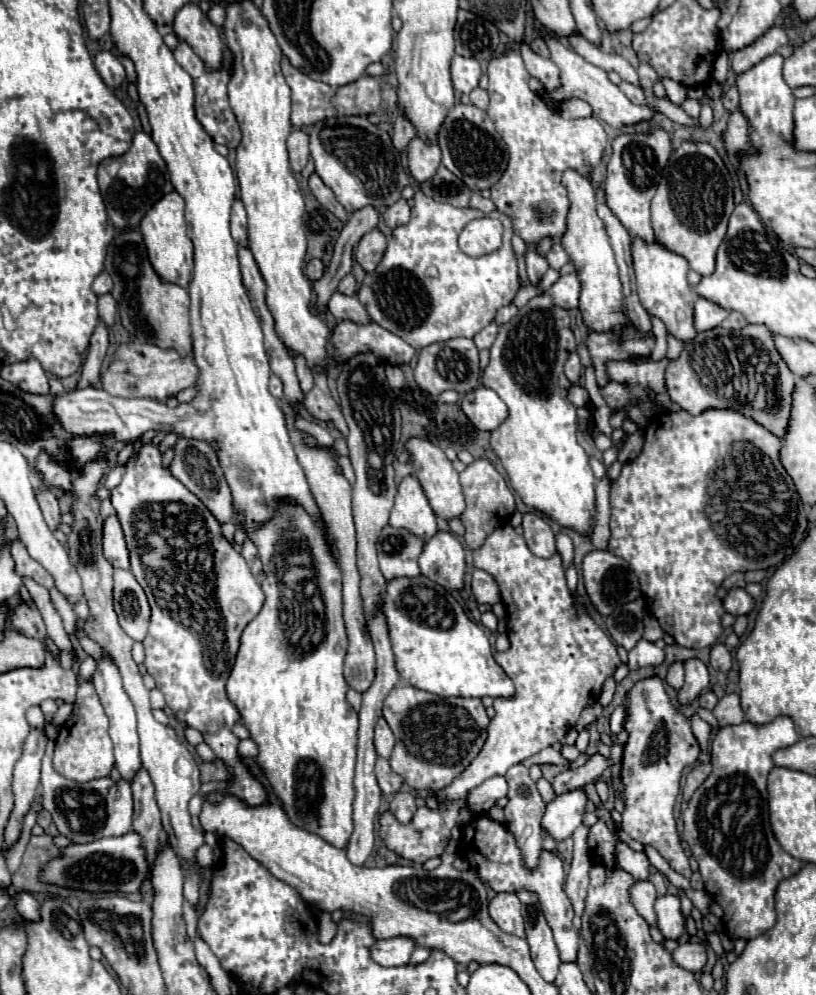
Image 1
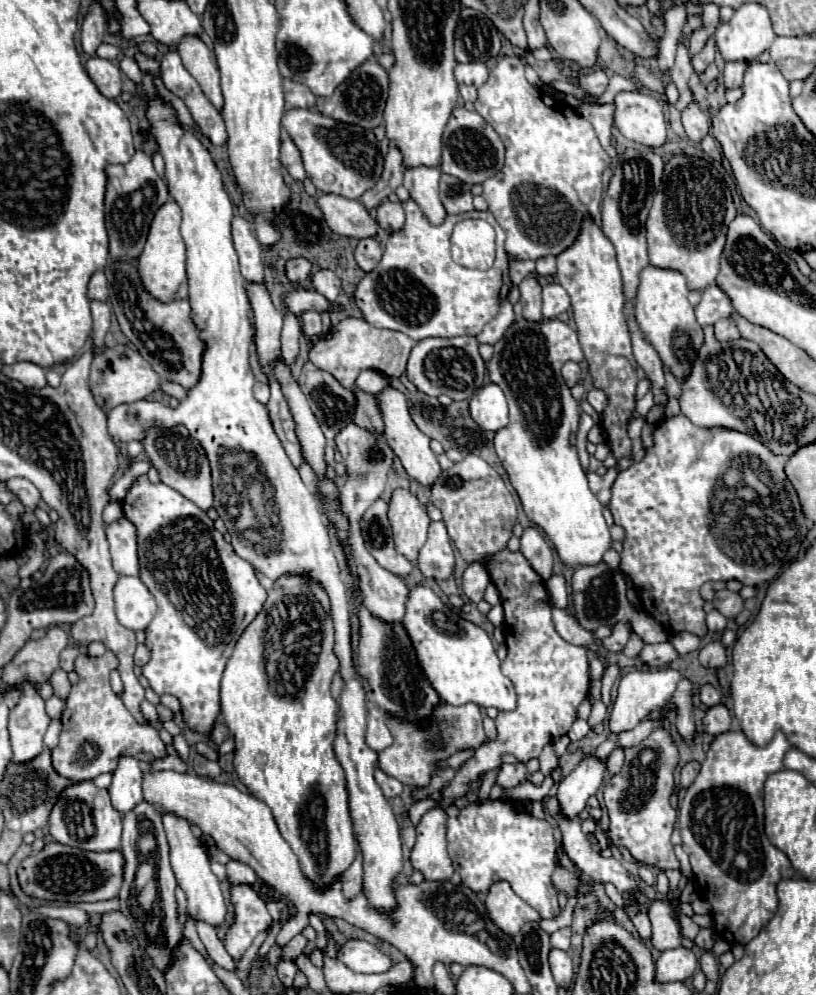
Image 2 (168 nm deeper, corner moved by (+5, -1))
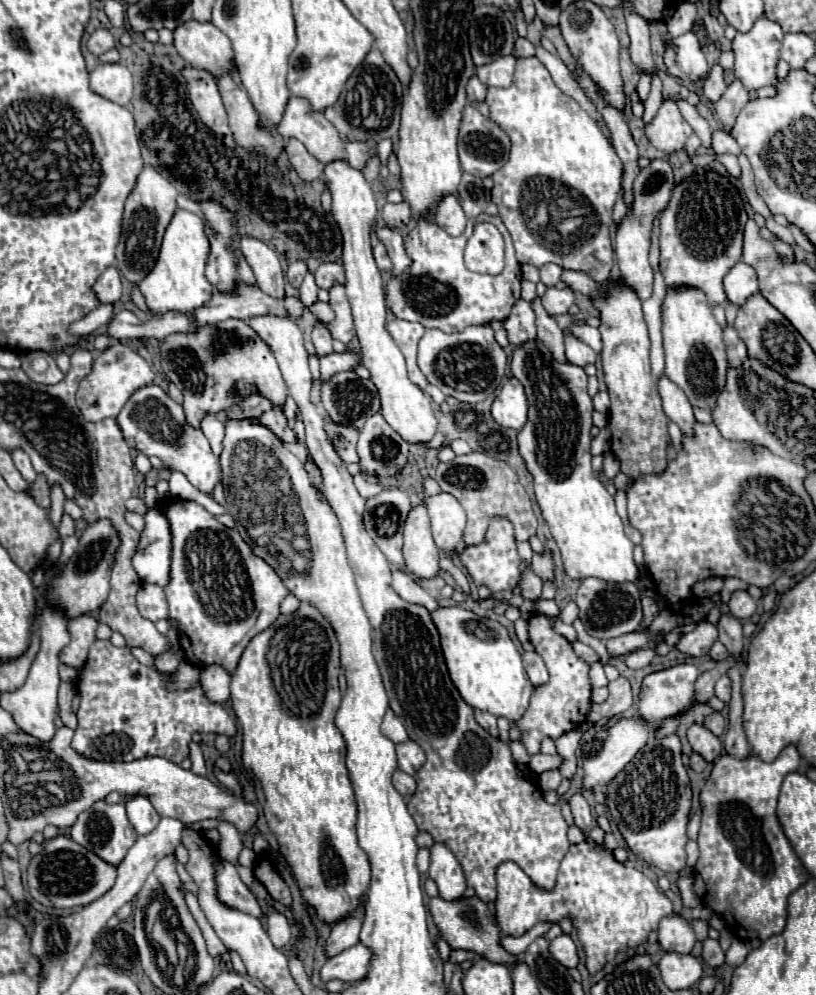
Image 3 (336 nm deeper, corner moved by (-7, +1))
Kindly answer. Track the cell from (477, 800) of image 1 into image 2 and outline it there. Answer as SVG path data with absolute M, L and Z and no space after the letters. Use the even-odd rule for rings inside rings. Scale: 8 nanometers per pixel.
M516 763L516 765L502 765L496 785L500 785L502 789L512 789L516 785L520 785L522 781L526 781L526 767L524 763Z

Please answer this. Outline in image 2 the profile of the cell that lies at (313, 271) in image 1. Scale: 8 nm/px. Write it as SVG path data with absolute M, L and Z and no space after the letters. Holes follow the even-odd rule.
M290 259L286 263L286 275L290 281L302 283L310 277L310 273L312 273L312 263L308 259Z

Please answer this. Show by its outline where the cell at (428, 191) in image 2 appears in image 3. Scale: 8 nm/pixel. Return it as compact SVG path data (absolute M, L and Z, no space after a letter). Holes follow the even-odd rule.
M448 195L440 201L434 219L430 219L432 223L436 223L438 227L442 227L446 233L450 233L452 237L458 237L464 233L466 227L466 215L458 203L458 199L454 195Z

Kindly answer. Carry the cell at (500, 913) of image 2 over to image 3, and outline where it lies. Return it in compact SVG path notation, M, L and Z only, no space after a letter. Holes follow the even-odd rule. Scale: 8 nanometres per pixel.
M586 841L570 847L558 871L558 883L550 891L534 885L514 861L498 865L496 881L496 921L500 929L518 937L540 921L558 923L564 917L572 919L586 953L586 969L590 975L602 971L618 951L642 945L650 931L658 929L658 921L674 913L672 901L642 871L618 863L604 845L590 847Z

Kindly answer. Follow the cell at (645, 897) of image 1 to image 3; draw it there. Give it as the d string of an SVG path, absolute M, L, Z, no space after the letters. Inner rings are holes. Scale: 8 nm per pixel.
M576 793L576 795L570 797L570 807L572 807L574 823L576 823L582 831L586 831L588 825L590 825L590 821L592 821L592 811L590 811L586 799L584 799L580 793Z

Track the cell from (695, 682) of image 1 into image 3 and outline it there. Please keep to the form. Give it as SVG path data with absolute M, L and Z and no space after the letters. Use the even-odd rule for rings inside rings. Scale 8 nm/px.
M700 723L692 725L688 729L688 741L692 745L692 749L702 755L708 763L716 761L722 755L722 743L716 735L712 735L706 727L702 727Z

